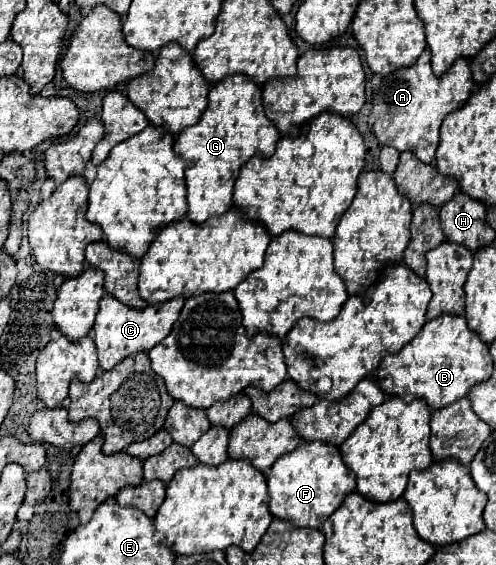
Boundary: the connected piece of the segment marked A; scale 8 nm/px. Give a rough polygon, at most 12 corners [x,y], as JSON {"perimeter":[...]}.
{"perimeter":[[429,49],[381,81],[375,135],[433,163],[443,119],[475,83],[467,59],[443,77]]}

